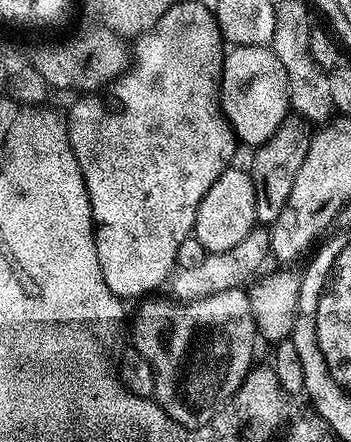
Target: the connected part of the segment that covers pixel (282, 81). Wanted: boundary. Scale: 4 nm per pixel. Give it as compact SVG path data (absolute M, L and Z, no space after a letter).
M232 46L227 49L224 58L224 68L220 71L220 108L224 111L224 119L228 121L237 141L241 145L265 144L282 126L282 122L290 115L288 102L288 75L282 62L278 62L278 54L274 54L268 46Z

